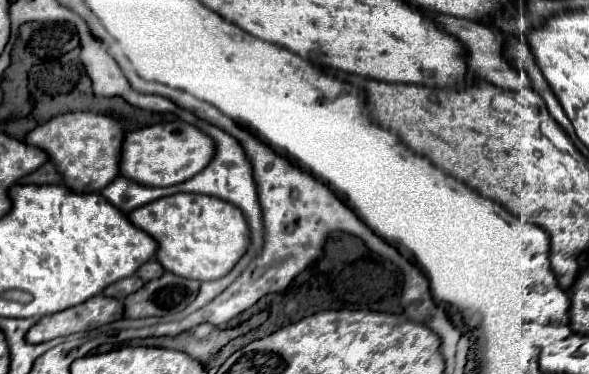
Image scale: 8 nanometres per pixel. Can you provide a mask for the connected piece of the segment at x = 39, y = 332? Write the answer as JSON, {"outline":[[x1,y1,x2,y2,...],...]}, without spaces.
{"outline":[[103,294,89,298,81,306,73,306,69,310,61,310,57,314,41,318,25,336,29,344,41,344,57,336,69,336,75,332,83,332,89,328,99,328,103,324,115,322,125,316,125,306]]}

